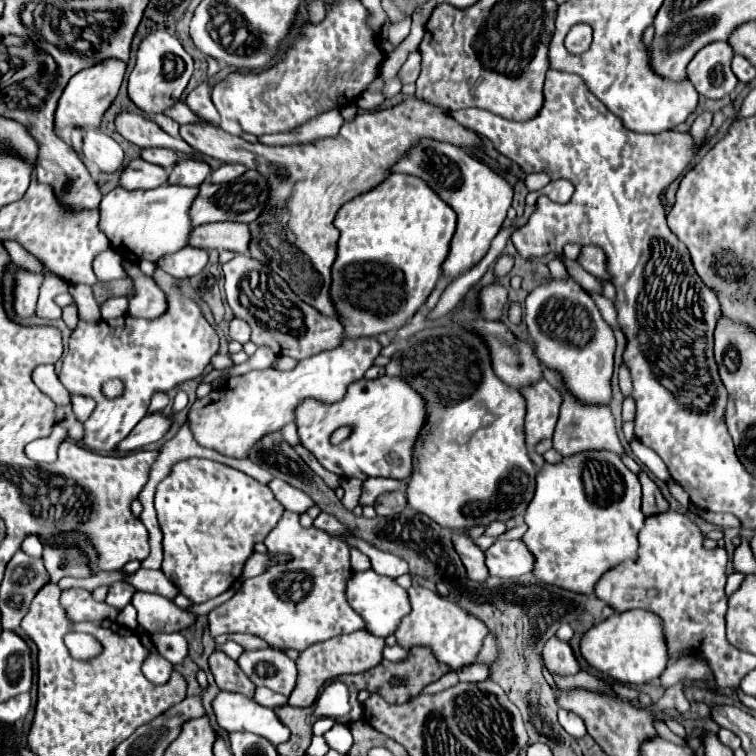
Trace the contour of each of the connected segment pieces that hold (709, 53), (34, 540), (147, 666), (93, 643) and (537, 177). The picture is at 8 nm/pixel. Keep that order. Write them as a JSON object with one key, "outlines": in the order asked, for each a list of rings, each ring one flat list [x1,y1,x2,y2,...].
{"outlines":[[[726,41,702,47,688,63,688,79,694,89,708,99,722,99,730,95,738,83,730,69,734,53]],[[28,535,28,537,22,541,22,549,24,549,24,553,28,553,28,555,42,557,42,541,40,541,40,537]],[[144,635,142,641,150,649,150,657,144,661,144,675,148,677,148,681,152,681,156,685,166,683,168,677,170,677,170,671,172,671,172,663,164,661,164,657,160,657,160,653,156,653,156,647,152,645,148,635]],[[71,632,64,637,68,651,74,659,92,659,102,653,102,645,91,635]],[[544,172,531,173,526,175,524,182,530,192,538,191,550,182,550,177]]]}

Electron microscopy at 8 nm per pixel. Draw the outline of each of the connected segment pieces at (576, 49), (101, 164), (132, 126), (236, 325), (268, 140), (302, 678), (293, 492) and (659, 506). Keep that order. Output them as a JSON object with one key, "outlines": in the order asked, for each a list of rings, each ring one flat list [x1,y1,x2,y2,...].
{"outlines":[[[574,25,570,29,570,33,566,35,566,51,572,53,572,55,580,55,584,53,590,43,592,43,592,29,588,29,588,25]],[[100,129,82,133,82,153,94,163,102,173,114,173,122,167,124,151,122,147]],[[130,111,118,113,114,117,114,127,126,141,130,141,132,145,138,145,140,149,168,147,168,149,174,149,174,151,180,151,180,153,186,153,186,155,194,153,188,143,170,137,152,119,146,119,138,113,130,113]],[[232,319,232,323,230,323,230,339,234,339,234,341,238,341,238,343,244,345,250,339,248,323,240,321,240,319]],[[330,109,326,113,316,115,314,119,306,121,304,125,298,125,292,131,284,133,270,133,258,137,264,145,288,145,288,143,304,143,304,141,316,141,322,137,332,137,340,131,344,119,338,109]],[[366,629,348,633,348,635,338,635,328,641,310,645,306,651,300,653,300,657,296,661,298,683,296,683,296,689,292,691,288,703,296,705,296,707,310,707,316,701,316,697,326,681,330,681,338,675,344,675,344,673,362,673,362,671,372,669,372,665,378,665,382,661,382,649,384,649,384,639,368,633]],[[274,479,268,487,272,489,274,497,284,505,284,509,288,509,288,511,304,513,310,505,314,505,314,501,312,501,304,491,288,485,288,483,282,481,282,479]],[[640,471,638,479,642,483,642,511,644,511,644,515,656,515,656,513,668,511,668,501,664,499,658,485,648,477,648,473]]]}

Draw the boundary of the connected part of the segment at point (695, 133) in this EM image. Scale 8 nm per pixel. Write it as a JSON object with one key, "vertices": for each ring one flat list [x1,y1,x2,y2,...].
{"vertices":[[703,112,699,115,692,127,690,127,690,135,692,135,692,141,694,141,694,147,698,147,706,135,706,131,710,127,713,120,713,114,711,112]]}

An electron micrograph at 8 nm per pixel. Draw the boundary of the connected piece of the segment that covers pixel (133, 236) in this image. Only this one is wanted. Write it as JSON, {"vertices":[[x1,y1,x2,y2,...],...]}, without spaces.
{"vertices":[[160,185,150,191,128,191,122,187,112,189,100,201,100,229,110,239,110,245,120,257,128,261,158,261,166,253,176,253,188,245,192,223,190,205,198,195,198,187]]}

